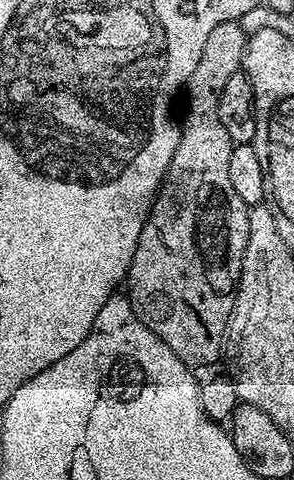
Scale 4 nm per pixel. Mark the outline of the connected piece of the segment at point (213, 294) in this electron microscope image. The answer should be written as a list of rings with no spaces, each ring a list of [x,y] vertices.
[[[238,21],[221,23],[216,25],[216,29],[212,29],[212,33],[208,33],[208,42],[204,45],[204,50],[200,52],[200,61],[196,65],[196,69],[192,69],[192,77],[186,82],[184,88],[186,112],[183,115],[181,112],[180,115],[176,153],[172,153],[172,161],[168,165],[166,175],[162,178],[162,184],[158,186],[154,204],[150,206],[150,213],[146,216],[146,224],[138,238],[136,253],[132,253],[132,265],[124,280],[124,291],[136,313],[136,317],[140,317],[140,321],[144,321],[144,325],[148,325],[148,329],[152,329],[152,333],[156,333],[156,337],[160,337],[160,341],[164,341],[164,345],[168,345],[168,349],[172,349],[172,353],[176,353],[176,357],[180,357],[180,361],[184,361],[186,366],[191,369],[206,367],[209,363],[219,362],[222,359],[222,342],[226,340],[226,326],[234,308],[236,280],[242,272],[242,254],[248,241],[248,217],[250,216],[248,205],[244,201],[240,201],[240,197],[236,197],[236,189],[232,189],[232,180],[228,177],[228,157],[235,144],[230,142],[228,133],[224,129],[224,125],[220,125],[220,117],[218,116],[220,93],[224,93],[224,84],[232,78],[232,73],[242,70],[242,58],[246,52],[246,40],[248,38],[248,31],[245,31],[241,27],[242,25]]]

